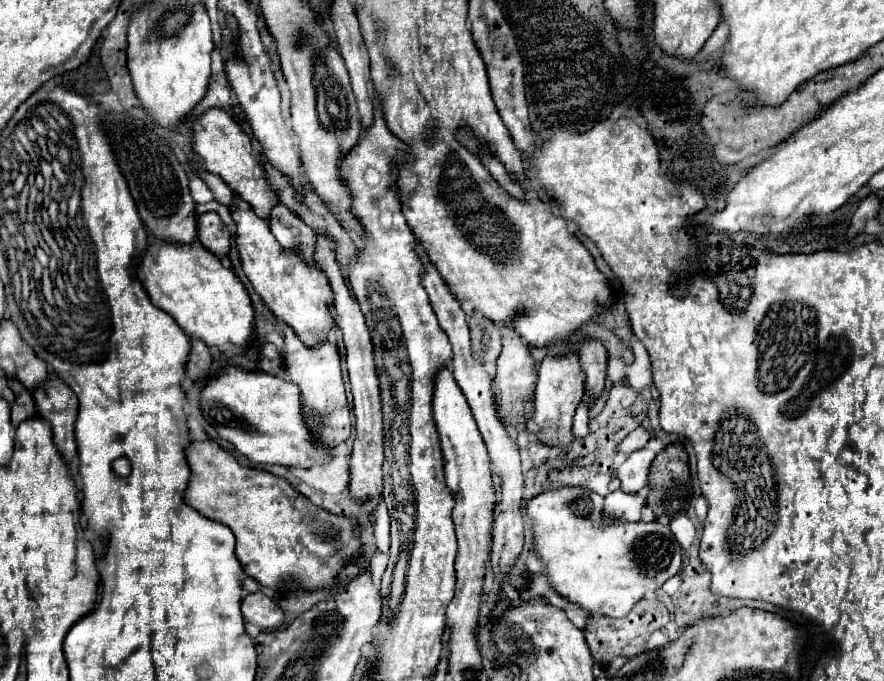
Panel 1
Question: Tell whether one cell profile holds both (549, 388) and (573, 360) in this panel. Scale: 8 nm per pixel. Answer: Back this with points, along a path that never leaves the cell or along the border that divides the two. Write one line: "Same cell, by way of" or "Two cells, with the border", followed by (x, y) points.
Same cell, by way of (546, 385)

